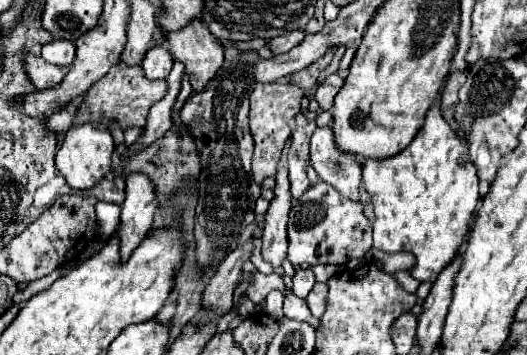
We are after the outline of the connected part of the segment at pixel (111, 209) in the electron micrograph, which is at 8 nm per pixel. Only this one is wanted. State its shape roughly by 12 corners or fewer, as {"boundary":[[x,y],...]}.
{"boundary":[[98,201],[98,237],[106,241],[120,224],[120,206]]}

